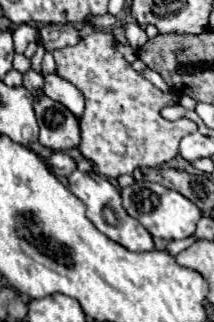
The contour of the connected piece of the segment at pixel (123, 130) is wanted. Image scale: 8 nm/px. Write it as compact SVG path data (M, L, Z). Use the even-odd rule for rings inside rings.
M94 32L76 46L66 46L52 52L56 60L56 74L74 84L84 94L84 114L80 116L80 154L88 158L96 172L106 178L132 174L134 168L158 168L178 154L180 140L194 132L192 120L164 120L160 108L174 104L172 94L160 92L140 72L136 72L116 48L116 38L110 32Z

